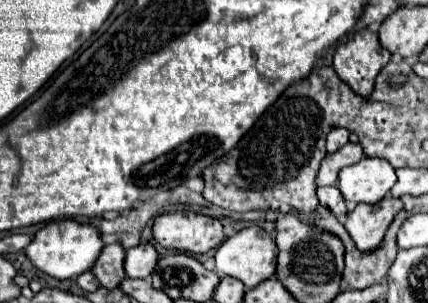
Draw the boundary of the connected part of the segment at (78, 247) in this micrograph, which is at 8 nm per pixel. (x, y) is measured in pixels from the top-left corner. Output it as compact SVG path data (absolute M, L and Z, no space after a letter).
M61 219L61 221L51 221L43 229L39 229L33 237L33 241L25 247L27 259L45 275L51 275L55 279L73 279L93 265L101 251L103 243L99 237L99 231L91 225L81 225L73 219Z

